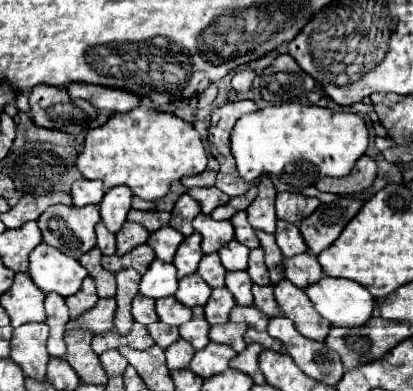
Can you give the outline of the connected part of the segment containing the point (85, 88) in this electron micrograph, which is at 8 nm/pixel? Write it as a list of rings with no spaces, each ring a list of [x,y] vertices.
[[[69,84],[67,94],[71,100],[83,98],[99,110],[113,110],[113,112],[129,112],[141,104],[137,96],[131,96],[123,90],[113,90],[113,88],[101,88],[95,84]]]

